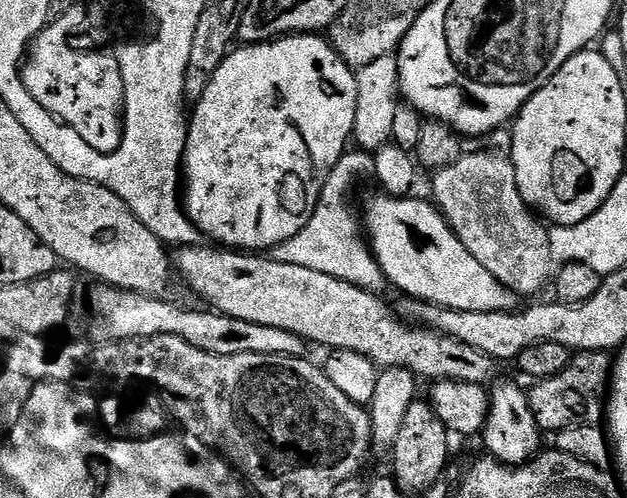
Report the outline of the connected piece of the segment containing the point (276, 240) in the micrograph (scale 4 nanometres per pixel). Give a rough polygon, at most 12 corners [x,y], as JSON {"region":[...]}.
{"region":[[322,34],[239,45],[194,104],[181,202],[227,249],[297,237],[348,150]]}

